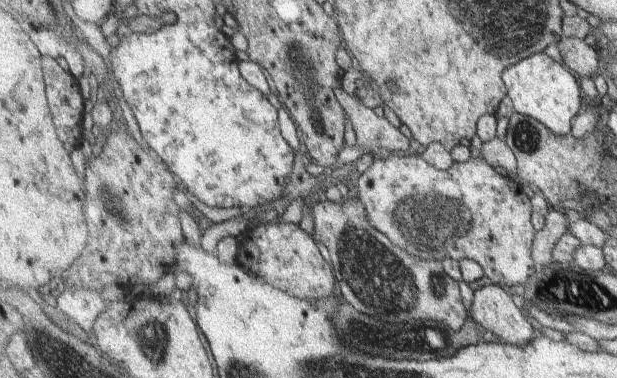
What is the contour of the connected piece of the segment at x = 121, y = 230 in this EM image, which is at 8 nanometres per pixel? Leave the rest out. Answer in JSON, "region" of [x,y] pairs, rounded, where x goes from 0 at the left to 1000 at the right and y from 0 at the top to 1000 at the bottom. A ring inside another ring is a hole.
{"region":[[[193,323],[180,347],[178,368],[183,368],[180,389],[157,410],[141,413],[139,474],[141,484],[141,532],[138,532],[138,579],[144,595],[144,643],[135,664],[135,675],[122,690],[115,717],[109,717],[109,741],[118,759],[138,765],[146,772],[167,770],[167,759],[180,759],[180,749],[209,765],[229,754],[245,754],[258,746],[258,738],[267,722],[280,720],[285,685],[288,683],[288,653],[300,638],[297,595],[288,574],[288,558],[293,548],[284,537],[280,516],[287,500],[280,452],[266,426],[254,429],[251,405],[243,392],[235,394],[216,357],[204,341],[198,323]],[[206,399],[216,415],[216,442],[203,442]]]}

